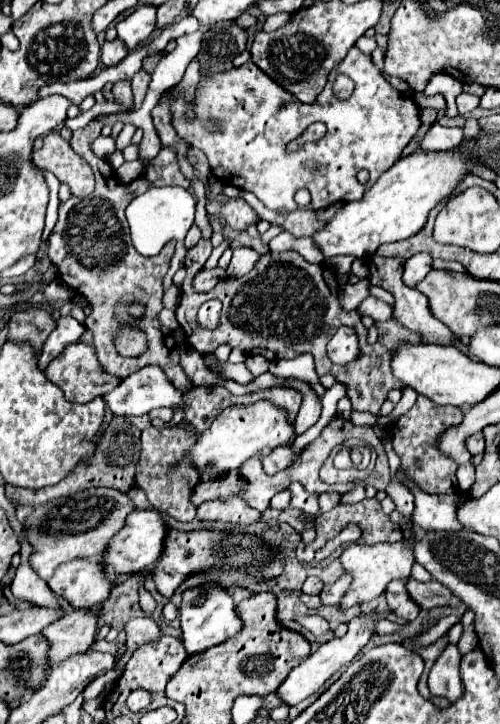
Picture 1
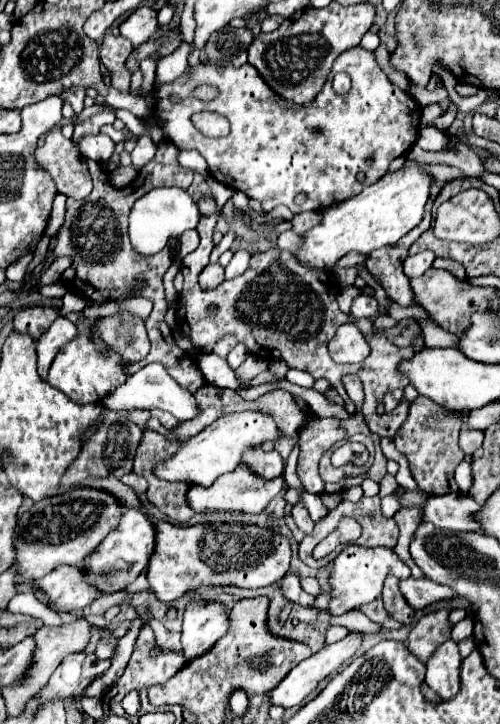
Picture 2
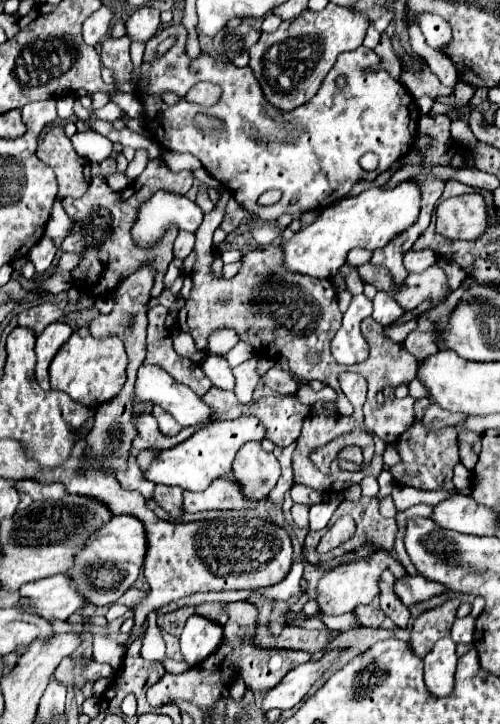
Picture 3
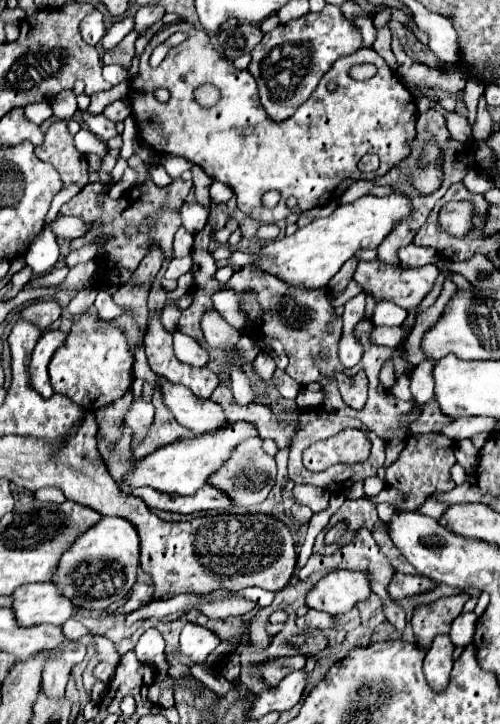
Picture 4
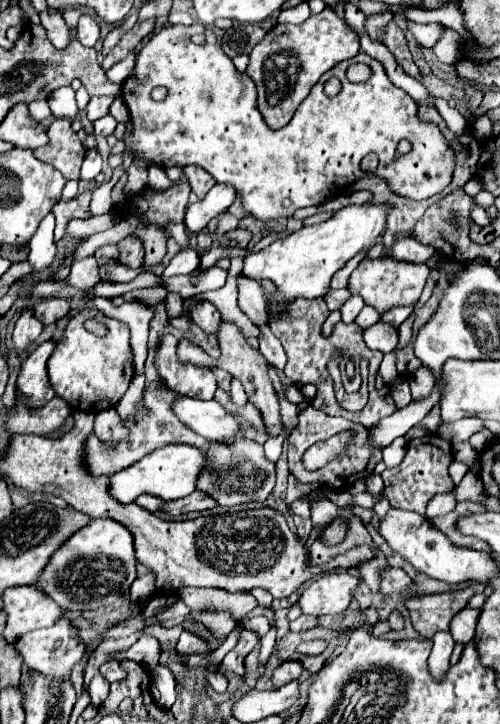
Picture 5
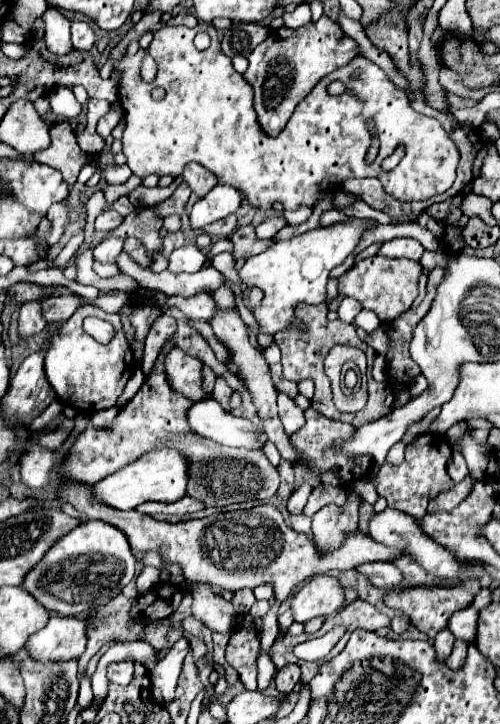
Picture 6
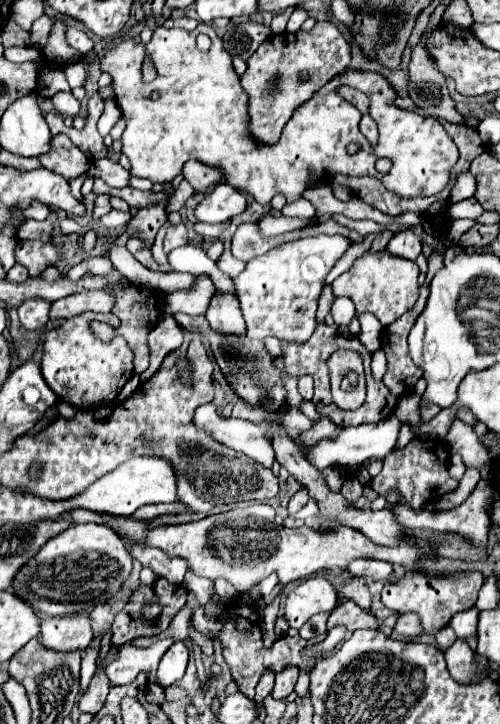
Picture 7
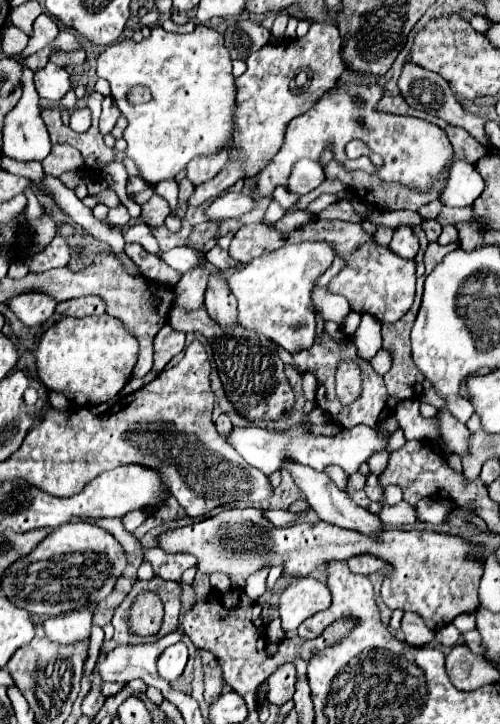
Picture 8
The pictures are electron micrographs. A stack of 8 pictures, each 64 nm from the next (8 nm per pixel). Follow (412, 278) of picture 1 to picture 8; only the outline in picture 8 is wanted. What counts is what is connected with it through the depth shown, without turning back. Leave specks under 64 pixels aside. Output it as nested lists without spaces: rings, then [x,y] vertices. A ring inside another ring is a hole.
[[[400,226],[396,232],[394,232],[394,238],[390,242],[390,250],[402,258],[408,258],[408,260],[414,260],[418,250],[420,250],[420,244],[418,244],[418,236],[408,228],[408,226]]]

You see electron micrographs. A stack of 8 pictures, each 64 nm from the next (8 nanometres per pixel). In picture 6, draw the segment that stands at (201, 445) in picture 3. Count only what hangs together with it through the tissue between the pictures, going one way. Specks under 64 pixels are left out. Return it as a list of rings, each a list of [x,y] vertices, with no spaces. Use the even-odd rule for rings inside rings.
[[[160,448],[144,454],[136,462],[120,468],[118,472],[106,476],[94,484],[96,500],[114,506],[118,510],[132,510],[146,500],[156,502],[176,502],[186,496],[184,488],[188,486],[188,456],[176,452],[174,448]]]

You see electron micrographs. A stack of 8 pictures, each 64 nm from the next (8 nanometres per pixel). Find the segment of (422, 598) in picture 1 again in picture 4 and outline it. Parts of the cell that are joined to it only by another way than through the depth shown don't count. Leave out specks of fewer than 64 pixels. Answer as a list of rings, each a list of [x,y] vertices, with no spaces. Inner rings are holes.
[[[396,572],[390,586],[388,586],[388,592],[394,596],[394,598],[412,598],[412,596],[420,596],[424,592],[430,592],[436,588],[436,582],[432,582],[430,578],[424,578],[424,576],[408,576],[408,574],[402,574],[402,572]]]

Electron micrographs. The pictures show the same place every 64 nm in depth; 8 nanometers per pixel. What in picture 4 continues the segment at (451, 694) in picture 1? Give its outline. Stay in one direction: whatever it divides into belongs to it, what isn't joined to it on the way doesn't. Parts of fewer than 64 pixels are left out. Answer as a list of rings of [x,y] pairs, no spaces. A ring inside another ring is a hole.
[[[440,634],[434,638],[434,644],[424,658],[426,682],[436,692],[442,692],[450,684],[450,672],[454,664],[452,652],[454,652],[454,644],[450,642],[450,636]]]

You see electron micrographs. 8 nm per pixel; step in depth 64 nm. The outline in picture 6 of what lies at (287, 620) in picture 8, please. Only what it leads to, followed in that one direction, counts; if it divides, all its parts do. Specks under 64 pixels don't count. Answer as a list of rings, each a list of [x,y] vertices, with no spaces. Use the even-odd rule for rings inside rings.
[[[314,576],[296,592],[292,600],[296,622],[308,622],[316,616],[330,616],[344,608],[344,586],[334,576]]]

